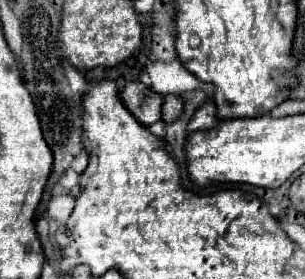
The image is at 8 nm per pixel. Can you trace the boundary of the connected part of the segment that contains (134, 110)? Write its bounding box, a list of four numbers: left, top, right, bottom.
[121,82,163,126]

